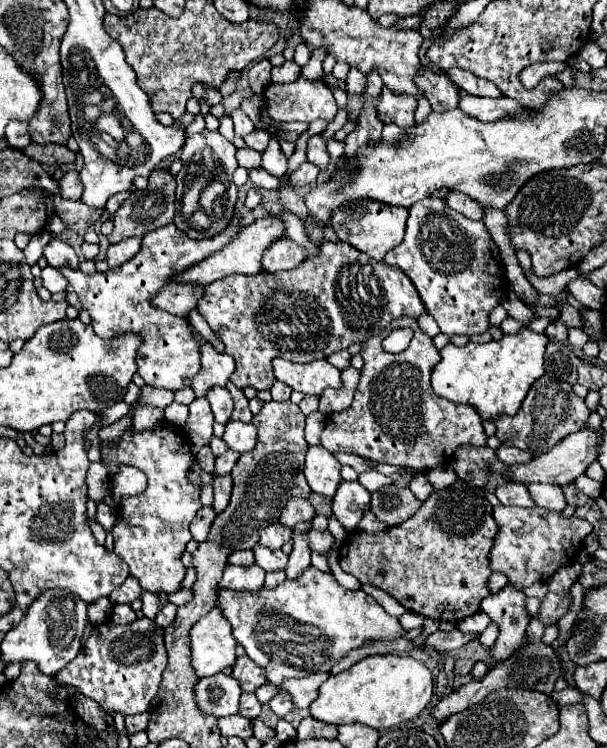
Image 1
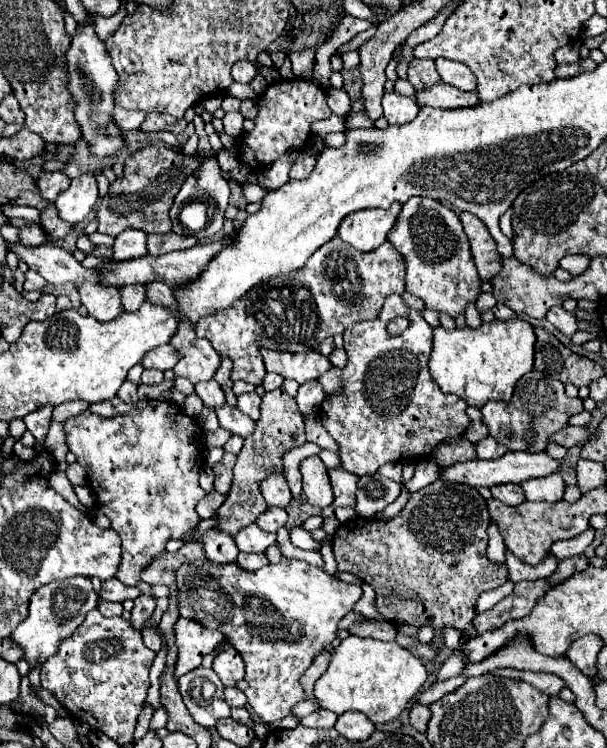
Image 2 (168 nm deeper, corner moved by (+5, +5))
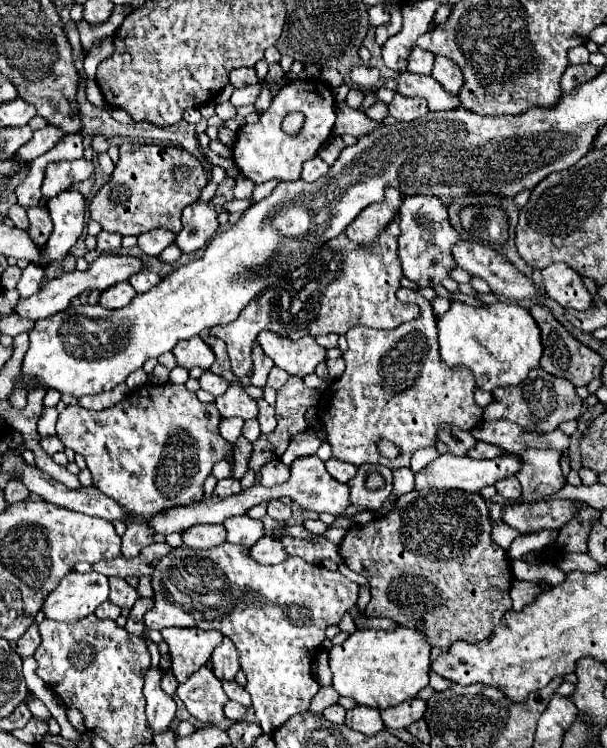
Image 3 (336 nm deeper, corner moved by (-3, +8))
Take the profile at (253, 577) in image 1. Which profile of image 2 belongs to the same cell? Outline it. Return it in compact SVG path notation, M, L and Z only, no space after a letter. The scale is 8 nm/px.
M242 552L242 554L238 554L236 564L238 564L240 568L248 570L248 572L254 572L254 570L260 570L262 566L266 566L266 564L268 564L268 560L266 560L266 556L264 556L264 554L256 556L256 554L244 554L244 552Z

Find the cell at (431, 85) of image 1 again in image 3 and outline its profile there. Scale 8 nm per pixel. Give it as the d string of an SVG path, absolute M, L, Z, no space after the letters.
M414 45L410 55L408 55L408 71L418 73L418 75L430 75L432 61L434 61L432 53L428 53L428 51L420 49L418 45Z

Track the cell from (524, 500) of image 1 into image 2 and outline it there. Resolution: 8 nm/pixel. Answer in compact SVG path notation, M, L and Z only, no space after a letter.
M498 484L498 486L492 486L492 496L508 506L518 506L522 502L526 502L524 498L524 490L518 486L518 484Z

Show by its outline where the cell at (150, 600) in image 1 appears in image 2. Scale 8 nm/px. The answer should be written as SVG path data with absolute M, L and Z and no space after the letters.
M138 596L134 600L134 608L132 608L132 618L130 618L132 626L136 630L140 630L146 624L146 620L152 616L154 608L156 608L156 602L152 596Z

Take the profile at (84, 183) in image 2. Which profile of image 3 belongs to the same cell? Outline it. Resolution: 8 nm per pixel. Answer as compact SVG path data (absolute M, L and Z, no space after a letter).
M70 191L58 193L46 201L54 229L42 247L40 259L34 261L34 265L48 267L66 257L84 229L84 203L86 199L80 193Z

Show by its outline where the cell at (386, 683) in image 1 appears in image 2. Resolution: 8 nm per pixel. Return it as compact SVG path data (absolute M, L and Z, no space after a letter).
M348 636L332 652L328 670L316 682L314 698L318 708L344 714L350 710L366 714L374 724L396 720L406 704L420 692L428 674L422 660L396 642Z

